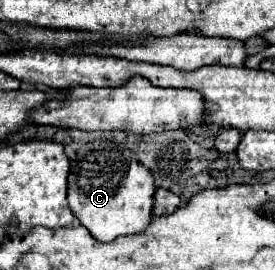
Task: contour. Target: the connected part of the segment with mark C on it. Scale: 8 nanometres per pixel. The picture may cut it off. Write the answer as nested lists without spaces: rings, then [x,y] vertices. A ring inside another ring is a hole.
[[[103,135],[91,139],[85,145],[81,145],[81,149],[77,149],[77,155],[71,161],[67,177],[67,201],[73,215],[97,241],[113,241],[121,235],[143,231],[153,217],[151,213],[153,195],[155,195],[155,185],[153,177],[149,175],[149,169],[137,161],[135,153],[123,141],[115,141],[115,135]]]

